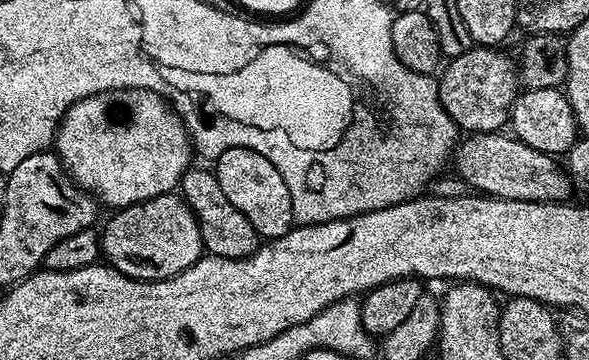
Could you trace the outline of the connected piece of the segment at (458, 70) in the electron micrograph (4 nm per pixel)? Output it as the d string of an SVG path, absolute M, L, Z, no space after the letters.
M474 46L466 54L453 56L439 73L440 101L457 129L465 133L500 132L509 123L516 98L522 91L518 64L496 46Z

